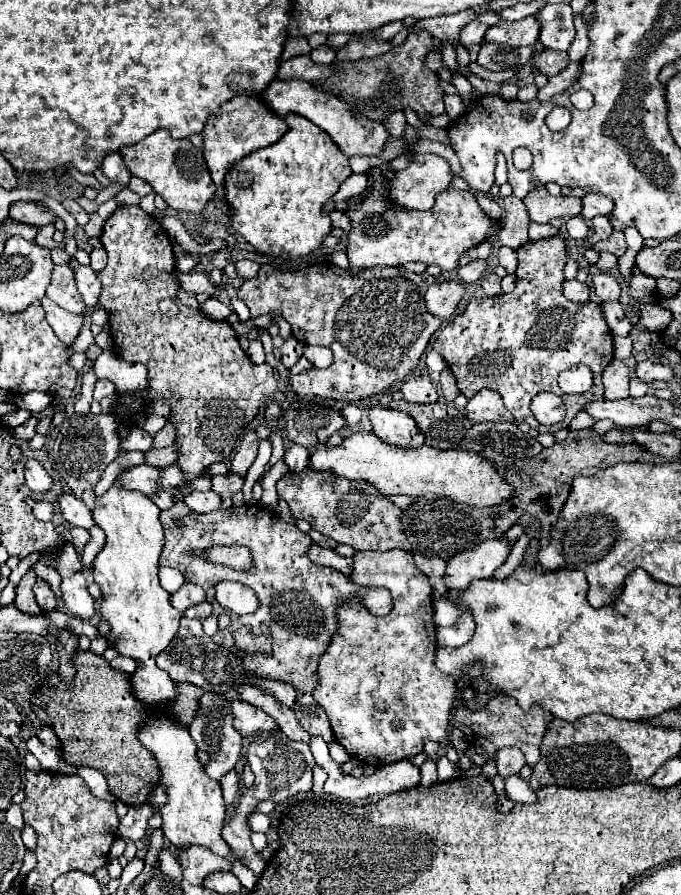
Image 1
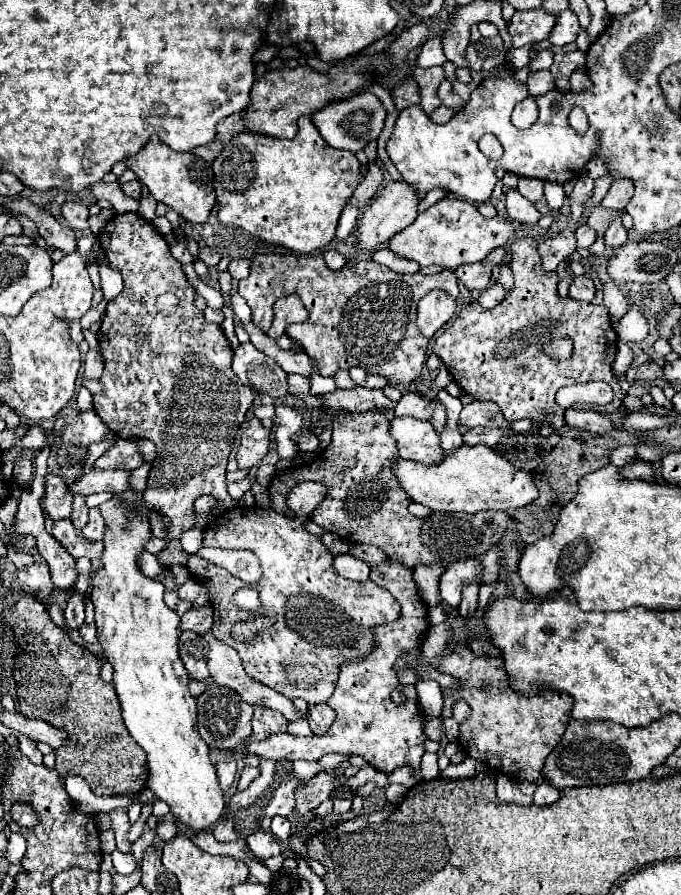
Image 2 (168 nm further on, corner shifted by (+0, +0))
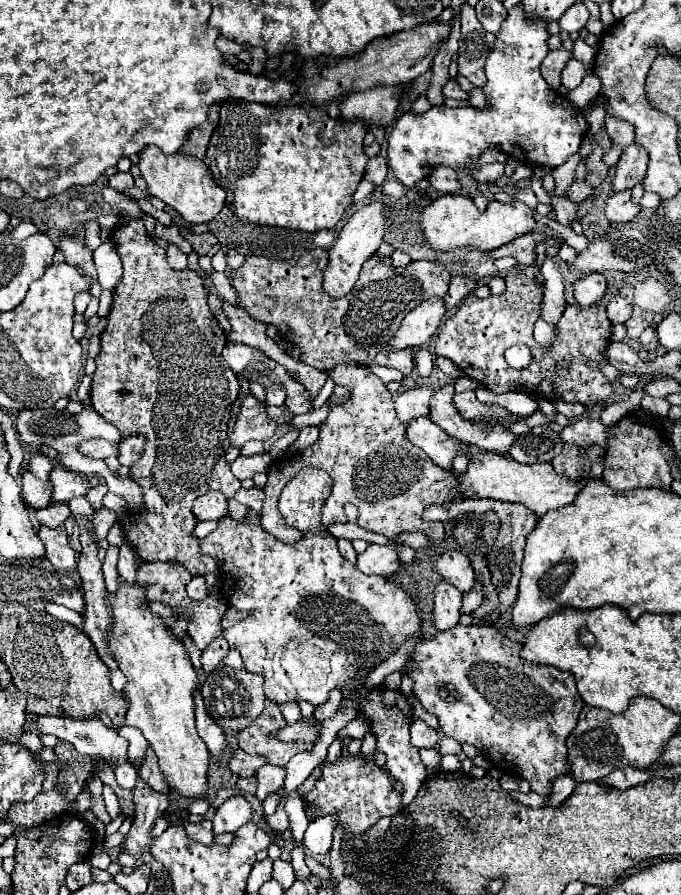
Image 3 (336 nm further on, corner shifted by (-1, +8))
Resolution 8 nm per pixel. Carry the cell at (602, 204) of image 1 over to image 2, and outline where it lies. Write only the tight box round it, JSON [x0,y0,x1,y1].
[601,179,633,211]

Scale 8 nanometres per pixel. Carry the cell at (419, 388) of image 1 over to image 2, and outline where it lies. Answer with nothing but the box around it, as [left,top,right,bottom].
[395,393,431,421]

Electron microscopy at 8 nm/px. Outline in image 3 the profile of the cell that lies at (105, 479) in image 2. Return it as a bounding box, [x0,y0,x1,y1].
[50,467,92,503]

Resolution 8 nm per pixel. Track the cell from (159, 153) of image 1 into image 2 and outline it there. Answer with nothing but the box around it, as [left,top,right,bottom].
[127,137,215,223]

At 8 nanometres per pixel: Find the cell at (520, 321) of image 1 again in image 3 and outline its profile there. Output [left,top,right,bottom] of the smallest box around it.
[436,261,614,407]

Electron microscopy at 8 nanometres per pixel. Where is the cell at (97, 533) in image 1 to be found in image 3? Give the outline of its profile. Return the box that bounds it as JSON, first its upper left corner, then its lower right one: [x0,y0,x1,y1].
[86,483,106,511]

